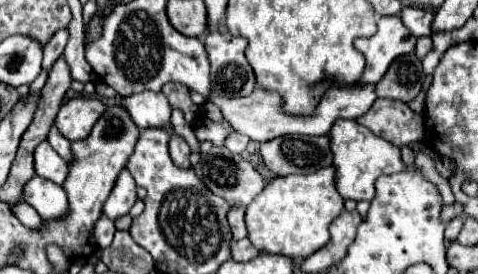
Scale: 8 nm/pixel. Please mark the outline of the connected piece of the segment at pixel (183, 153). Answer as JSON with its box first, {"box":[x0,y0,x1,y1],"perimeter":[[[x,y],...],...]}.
{"box":[169,134,191,168],"perimeter":[[[177,134],[171,136],[169,140],[169,154],[171,154],[171,160],[177,168],[191,168],[189,164],[189,154],[191,154],[191,148],[187,146],[187,142],[183,138],[179,138]]]}

